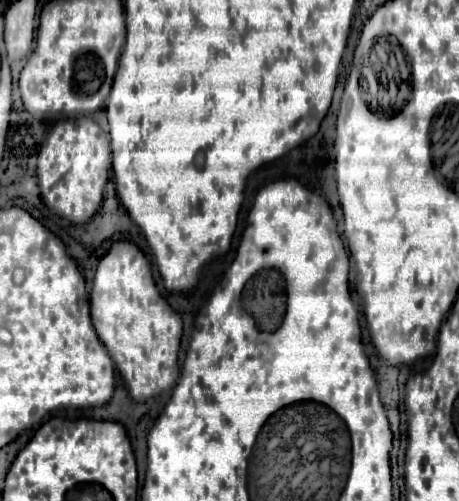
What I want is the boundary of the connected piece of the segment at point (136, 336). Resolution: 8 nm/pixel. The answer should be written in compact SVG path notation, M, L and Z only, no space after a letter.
M130 240L112 242L110 250L100 258L96 274L94 274L92 292L90 292L90 312L92 312L92 324L96 328L96 334L100 336L106 350L110 352L117 372L124 378L124 382L136 402L142 402L150 396L158 396L176 384L178 370L174 366L176 366L178 350L180 350L182 318L160 296L156 282L150 274L150 264L148 264L146 256Z

